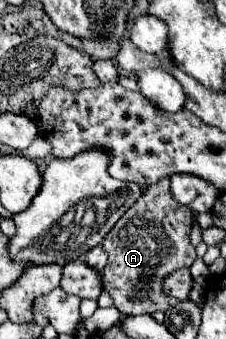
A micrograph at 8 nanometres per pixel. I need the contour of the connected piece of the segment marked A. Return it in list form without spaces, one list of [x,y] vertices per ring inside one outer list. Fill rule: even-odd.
[[[161,178],[155,186],[147,188],[143,196],[119,218],[119,222],[113,226],[113,230],[107,234],[103,240],[101,248],[107,252],[109,262],[103,272],[103,288],[109,292],[113,298],[113,306],[123,312],[123,314],[153,314],[157,310],[165,312],[171,304],[173,298],[163,296],[161,286],[163,278],[179,268],[189,268],[195,262],[195,248],[189,242],[191,234],[191,222],[193,222],[193,212],[187,210],[187,206],[179,204],[173,200],[171,190],[169,190],[169,178]]]

